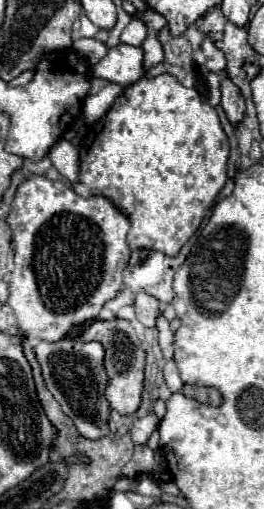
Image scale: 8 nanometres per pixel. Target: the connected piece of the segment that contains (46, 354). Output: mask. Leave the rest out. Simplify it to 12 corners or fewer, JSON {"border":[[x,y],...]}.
{"border":[[35,346],[45,384],[89,440],[107,434],[103,346]]}

